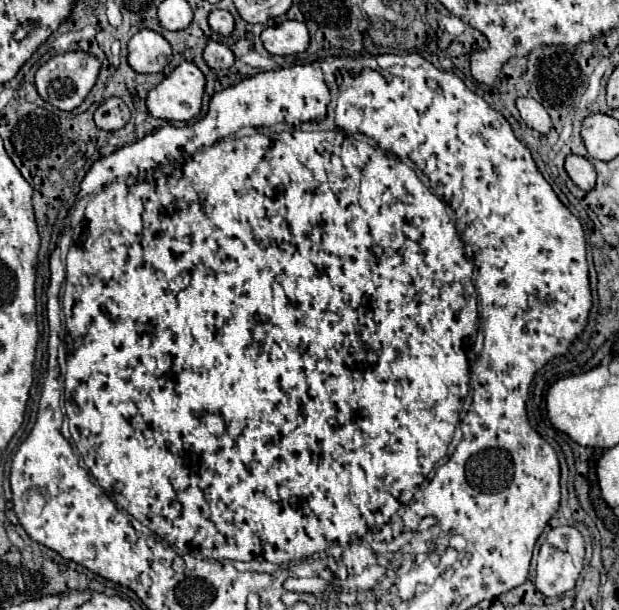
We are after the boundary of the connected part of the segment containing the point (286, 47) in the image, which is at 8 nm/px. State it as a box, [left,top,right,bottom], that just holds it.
[261,20,309,54]

